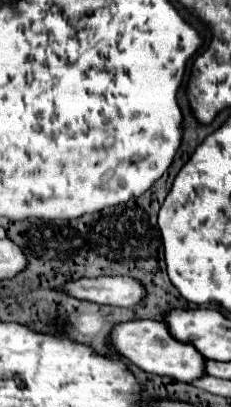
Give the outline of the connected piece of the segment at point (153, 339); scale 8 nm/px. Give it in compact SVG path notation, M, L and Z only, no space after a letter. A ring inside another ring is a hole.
M137 319L137 321L121 323L113 329L111 343L113 343L117 355L121 355L129 363L133 363L149 373L169 375L169 377L175 377L175 379L185 381L185 383L193 383L195 379L201 379L203 375L207 375L207 371L203 367L203 363L207 359L189 343L179 343L177 339L173 339L167 325L163 325L159 321Z

